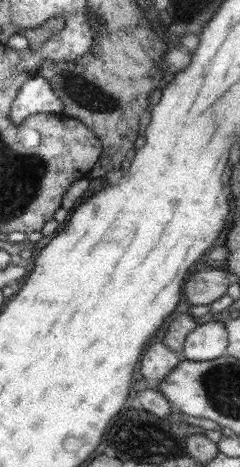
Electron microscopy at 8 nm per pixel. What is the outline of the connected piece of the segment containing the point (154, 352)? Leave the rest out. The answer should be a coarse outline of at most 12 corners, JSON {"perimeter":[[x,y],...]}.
{"perimeter":[[161,341],[147,347],[139,373],[144,386],[157,384],[178,362]]}

